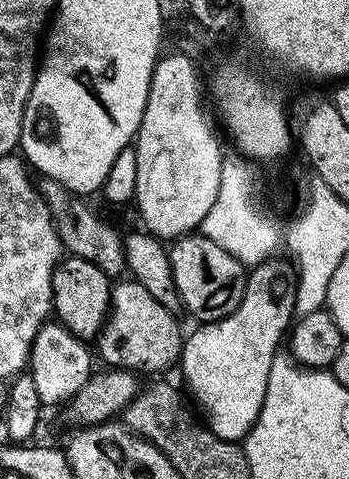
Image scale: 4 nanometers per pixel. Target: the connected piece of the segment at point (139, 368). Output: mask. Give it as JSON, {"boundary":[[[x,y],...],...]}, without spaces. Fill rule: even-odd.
{"boundary":[[[117,280],[112,287],[112,308],[108,310],[108,319],[98,334],[99,360],[101,357],[105,361],[103,363],[105,366],[131,369],[140,375],[145,375],[144,373],[163,374],[160,373],[163,369],[168,369],[171,365],[173,368],[179,362],[180,351],[184,348],[186,340],[185,334],[183,332],[180,334],[180,325],[176,322],[176,316],[177,314],[173,310],[162,307],[162,303],[158,303],[158,299],[154,299],[154,295],[150,295],[150,291],[146,291],[146,287],[142,287],[137,281]]]}

